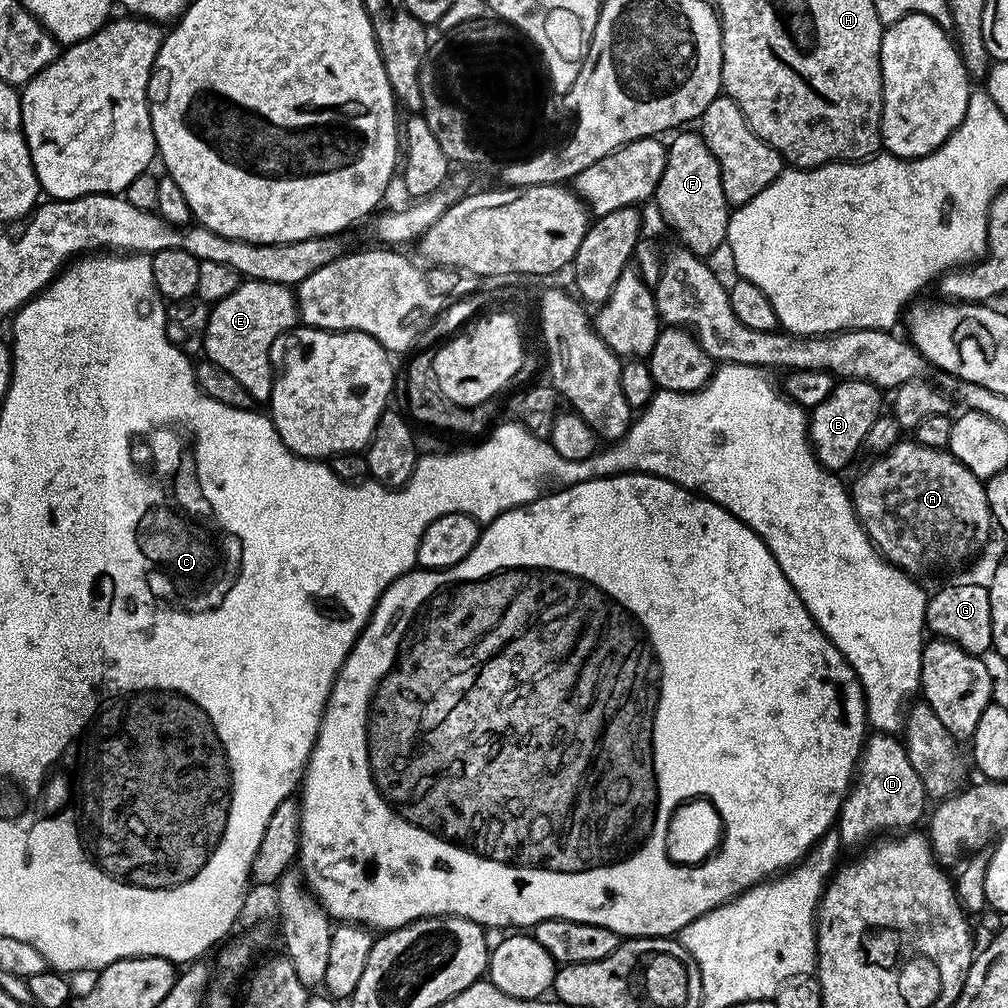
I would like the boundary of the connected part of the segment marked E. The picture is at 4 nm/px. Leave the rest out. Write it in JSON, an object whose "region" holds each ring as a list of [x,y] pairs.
{"region":[[[244,280],[226,298],[211,305],[203,355],[230,374],[251,394],[253,401],[271,401],[274,379],[274,342],[291,333],[298,324],[296,293],[289,285]]]}

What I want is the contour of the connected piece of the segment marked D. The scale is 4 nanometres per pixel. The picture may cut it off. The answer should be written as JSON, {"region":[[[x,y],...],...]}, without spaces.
{"region":[[[873,731],[860,749],[860,762],[856,766],[852,786],[840,808],[838,831],[841,845],[845,849],[859,849],[881,834],[915,829],[919,825],[916,823],[925,819],[924,803],[922,778],[918,778],[914,766],[910,766],[903,739],[890,732]]]}

